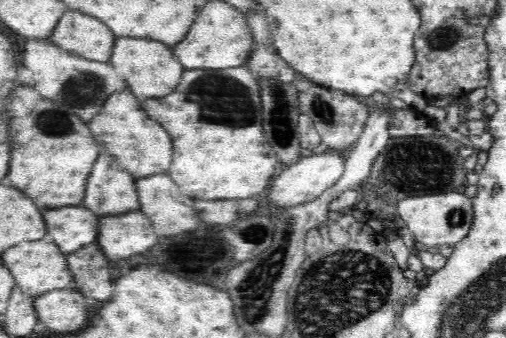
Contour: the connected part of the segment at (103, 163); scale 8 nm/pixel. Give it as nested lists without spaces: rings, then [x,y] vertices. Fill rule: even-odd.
[[[100,145],[100,153],[98,153],[98,157],[95,157],[94,165],[91,165],[90,175],[86,176],[83,185],[81,205],[95,213],[96,216],[116,215],[122,212],[138,210],[140,203],[137,200],[137,193],[135,193],[134,180],[135,178],[130,173],[114,163],[111,155],[105,149],[102,149]]]

